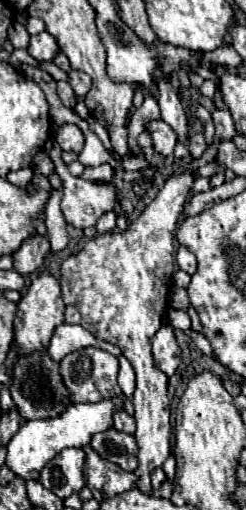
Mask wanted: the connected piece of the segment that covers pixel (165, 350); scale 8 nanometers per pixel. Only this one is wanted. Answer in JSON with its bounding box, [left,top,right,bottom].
[153,325,181,377]

